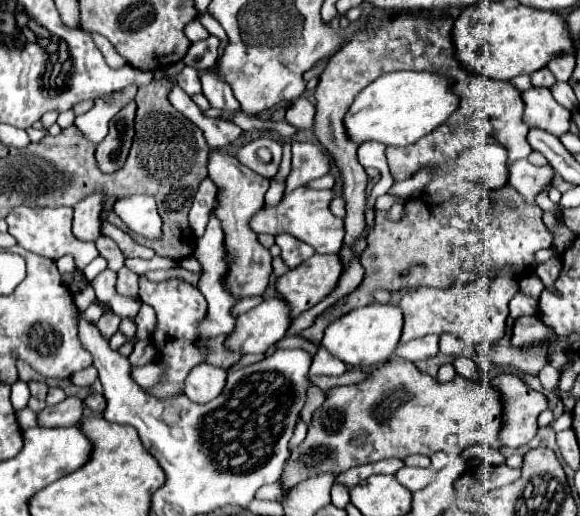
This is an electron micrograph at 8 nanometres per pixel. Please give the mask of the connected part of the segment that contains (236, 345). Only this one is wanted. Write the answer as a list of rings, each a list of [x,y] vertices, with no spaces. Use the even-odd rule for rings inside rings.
[[[266,299],[258,307],[236,319],[236,327],[228,333],[224,347],[234,353],[264,353],[272,343],[280,341],[290,327],[290,309],[282,299]]]

